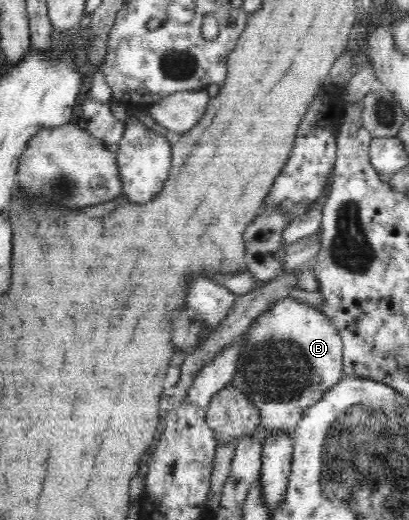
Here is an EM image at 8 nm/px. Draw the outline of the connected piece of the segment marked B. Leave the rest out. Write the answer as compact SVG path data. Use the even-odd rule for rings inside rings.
M289 297L274 302L271 310L250 326L229 386L249 395L259 409L261 428L267 433L287 432L292 437L305 410L343 377L339 331L319 308Z

